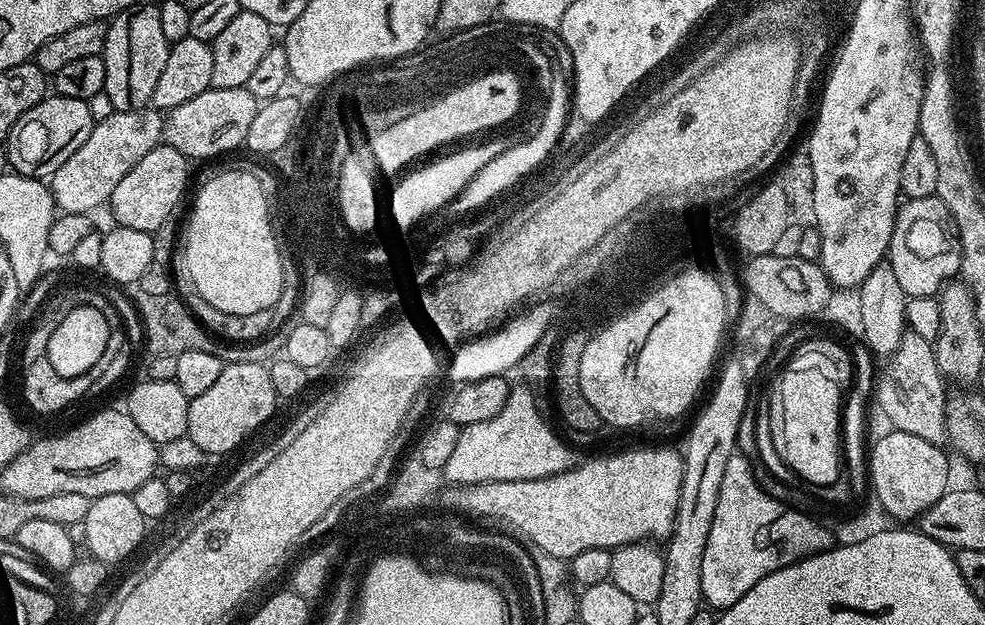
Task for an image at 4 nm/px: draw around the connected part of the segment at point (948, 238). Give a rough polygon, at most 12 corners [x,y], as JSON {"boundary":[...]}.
{"boundary":[[937,195],[896,209],[886,262],[905,297],[960,271],[960,231]]}

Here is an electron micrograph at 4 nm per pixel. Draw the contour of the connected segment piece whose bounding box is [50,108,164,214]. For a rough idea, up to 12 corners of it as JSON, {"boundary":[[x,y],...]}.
{"boundary":[[153,108],[115,111],[50,178],[61,213],[95,213],[163,139]]}

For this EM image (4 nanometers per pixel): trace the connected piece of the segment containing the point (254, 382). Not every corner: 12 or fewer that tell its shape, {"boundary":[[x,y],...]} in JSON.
{"boundary":[[222,367],[189,401],[187,437],[208,456],[240,445],[274,412],[271,371]]}

